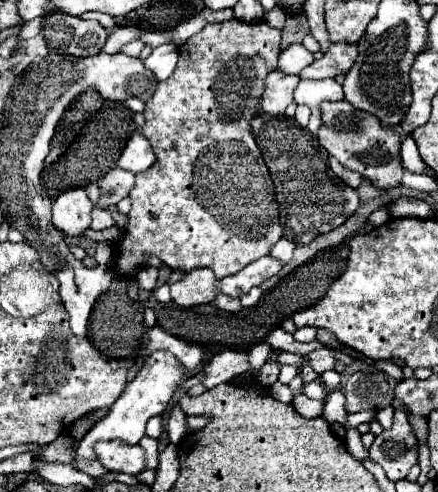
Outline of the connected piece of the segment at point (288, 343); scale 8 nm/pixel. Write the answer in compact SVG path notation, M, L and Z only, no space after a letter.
M274 329L264 343L268 343L272 349L280 349L280 351L290 351L290 353L304 353L304 343L294 341L294 337L290 333L286 333L284 329Z

